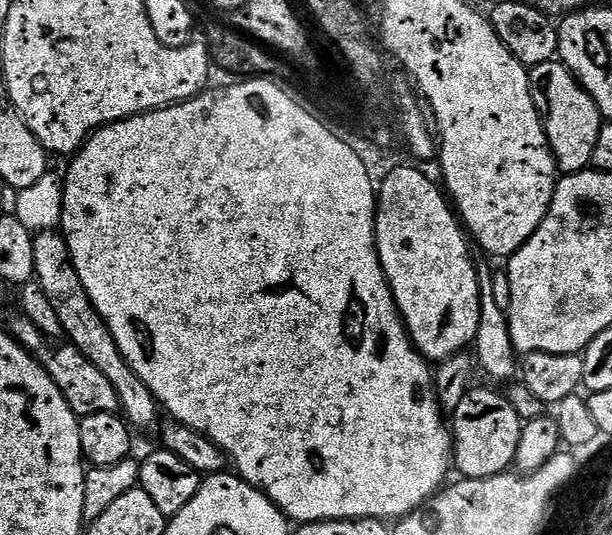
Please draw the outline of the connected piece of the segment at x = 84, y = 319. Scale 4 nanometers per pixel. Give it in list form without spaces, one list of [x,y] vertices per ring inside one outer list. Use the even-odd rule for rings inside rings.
[[[40,231],[34,236],[34,262],[36,275],[34,280],[41,284],[46,297],[54,306],[55,313],[64,327],[64,335],[76,349],[82,353],[106,378],[110,378],[110,386],[120,399],[120,412],[133,429],[148,428],[156,420],[158,405],[152,396],[152,391],[134,374],[134,370],[122,358],[118,350],[118,342],[110,334],[106,322],[98,314],[98,310],[90,302],[86,294],[86,286],[82,286],[82,278],[78,278],[78,270],[74,270],[72,255],[67,242],[59,231]]]

